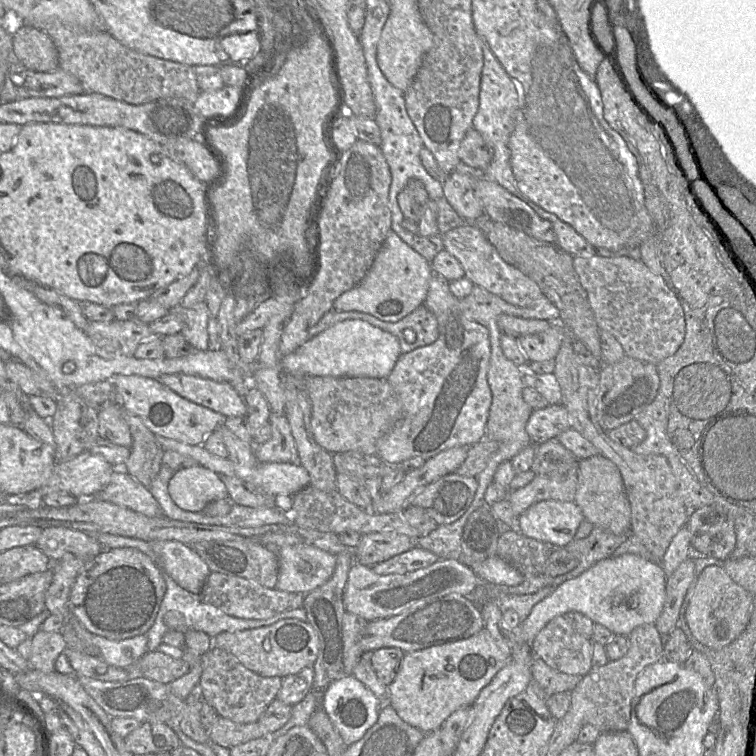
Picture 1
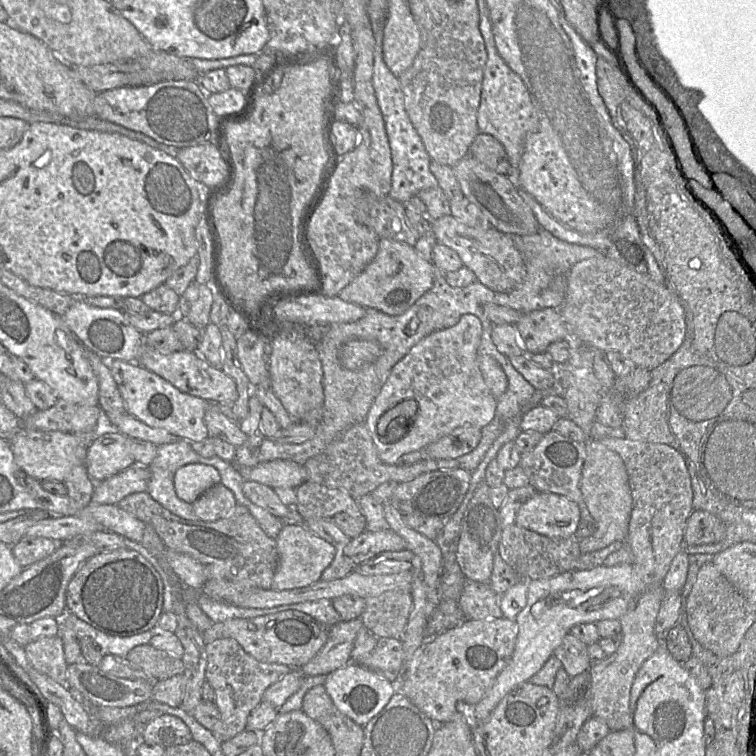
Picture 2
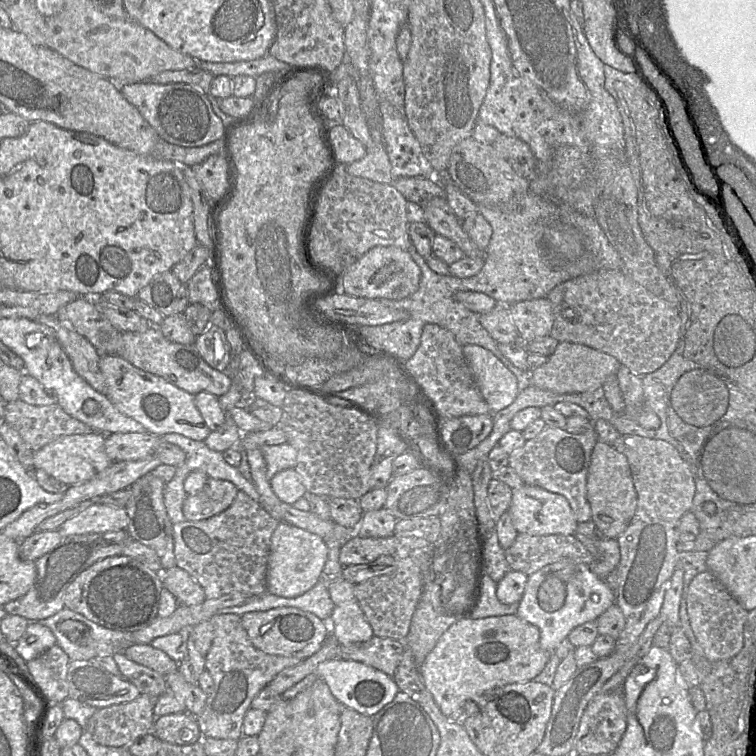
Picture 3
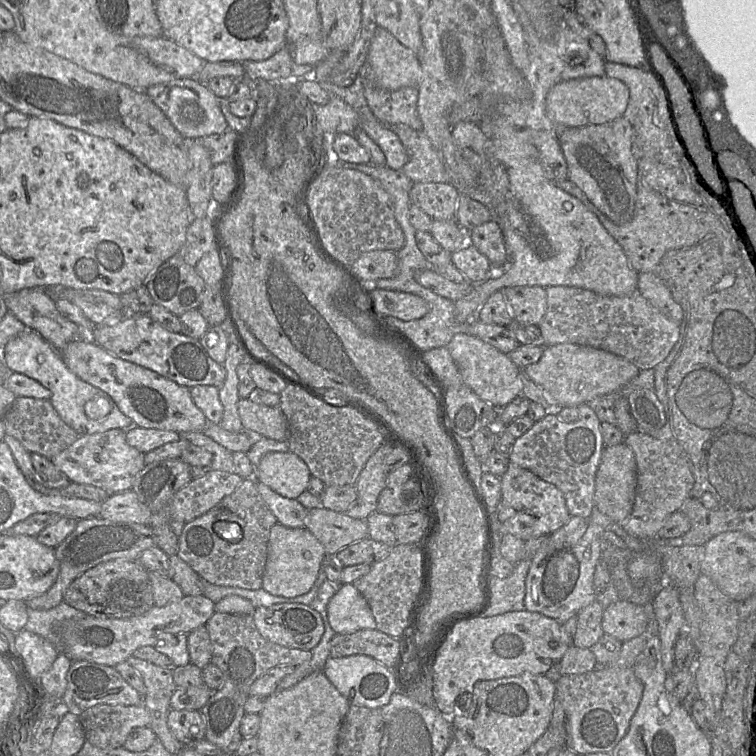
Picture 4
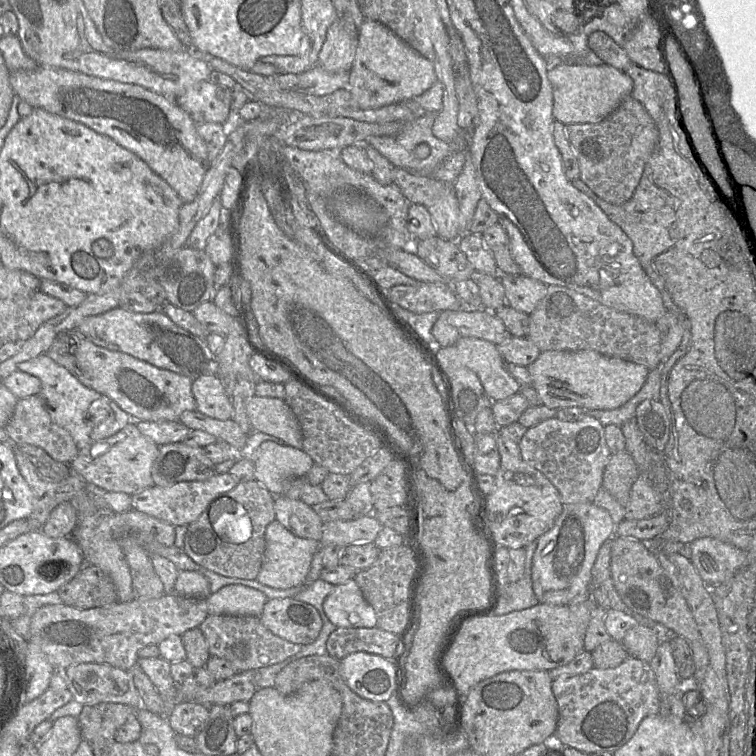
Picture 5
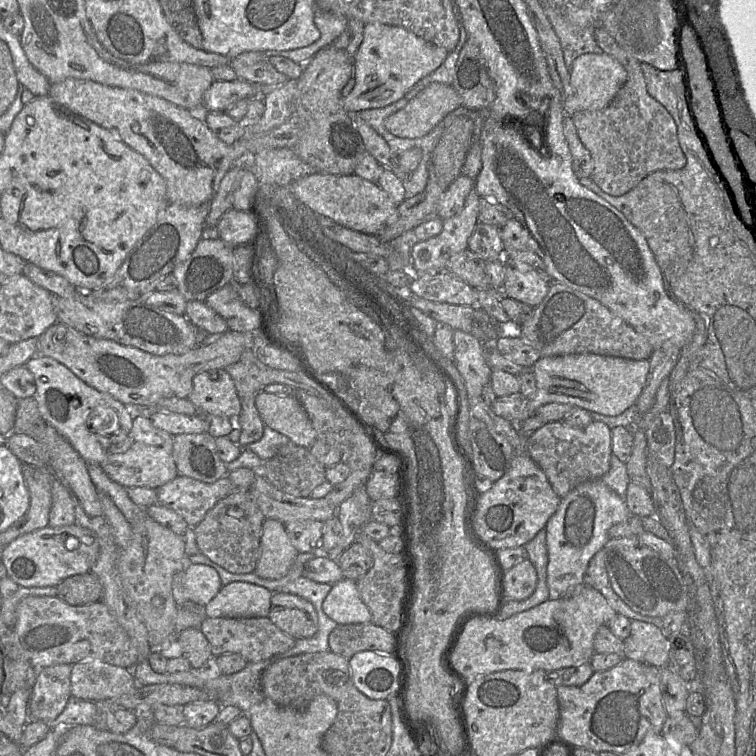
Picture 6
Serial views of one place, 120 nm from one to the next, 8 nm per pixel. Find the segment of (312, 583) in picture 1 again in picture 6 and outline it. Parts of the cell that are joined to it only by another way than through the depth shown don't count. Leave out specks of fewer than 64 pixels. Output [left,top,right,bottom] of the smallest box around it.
[254,519,297,579]

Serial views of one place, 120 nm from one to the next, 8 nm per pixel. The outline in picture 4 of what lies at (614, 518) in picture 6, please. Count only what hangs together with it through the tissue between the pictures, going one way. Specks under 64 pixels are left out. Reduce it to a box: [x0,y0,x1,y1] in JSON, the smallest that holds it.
[525,516,604,625]

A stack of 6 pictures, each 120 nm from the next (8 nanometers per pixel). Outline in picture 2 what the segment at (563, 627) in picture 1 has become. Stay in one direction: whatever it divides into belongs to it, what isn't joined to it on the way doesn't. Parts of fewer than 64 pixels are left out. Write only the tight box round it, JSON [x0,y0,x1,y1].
[554,633,592,678]

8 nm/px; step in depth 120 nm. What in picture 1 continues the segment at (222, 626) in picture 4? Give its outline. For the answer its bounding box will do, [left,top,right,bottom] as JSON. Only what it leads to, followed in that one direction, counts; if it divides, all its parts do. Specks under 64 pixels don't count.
[199,646,282,723]

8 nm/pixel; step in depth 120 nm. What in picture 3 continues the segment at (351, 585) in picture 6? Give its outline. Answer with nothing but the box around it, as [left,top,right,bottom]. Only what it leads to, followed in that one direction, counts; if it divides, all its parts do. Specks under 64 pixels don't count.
[323,598,374,645]

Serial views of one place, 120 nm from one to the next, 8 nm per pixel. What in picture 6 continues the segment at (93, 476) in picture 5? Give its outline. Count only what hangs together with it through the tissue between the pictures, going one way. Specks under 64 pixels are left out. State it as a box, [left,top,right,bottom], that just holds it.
[99,416,178,489]

